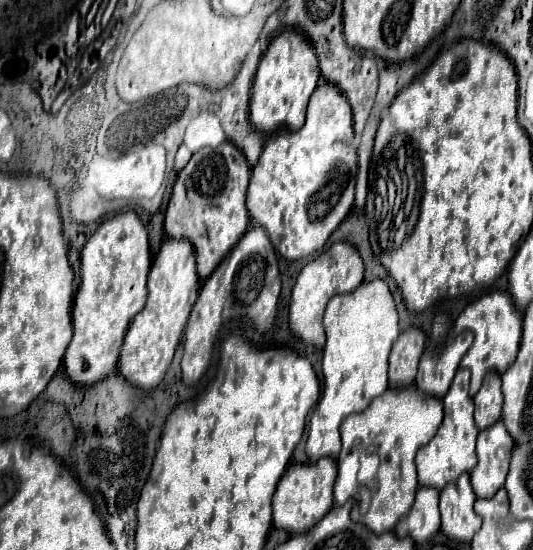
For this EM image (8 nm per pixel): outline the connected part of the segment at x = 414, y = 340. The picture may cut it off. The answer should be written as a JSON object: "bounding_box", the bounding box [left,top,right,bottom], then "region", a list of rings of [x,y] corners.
{"bounding_box":[389,328,425,388],"region":[[[409,328],[401,332],[399,340],[393,344],[393,352],[389,358],[389,388],[407,388],[415,384],[415,374],[423,350],[425,350],[423,330]]]}

